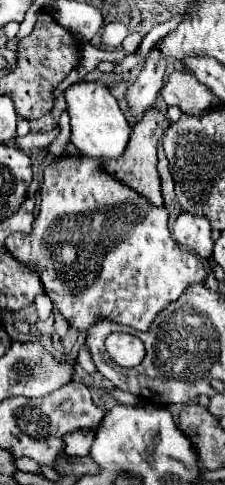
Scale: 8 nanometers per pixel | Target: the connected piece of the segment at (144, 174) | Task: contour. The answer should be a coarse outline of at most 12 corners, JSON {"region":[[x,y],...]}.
{"region":[[146,110],[124,154],[104,162],[112,176],[164,204],[156,146],[168,120]]}

